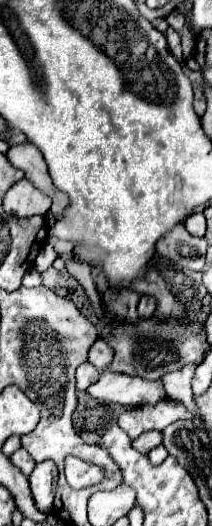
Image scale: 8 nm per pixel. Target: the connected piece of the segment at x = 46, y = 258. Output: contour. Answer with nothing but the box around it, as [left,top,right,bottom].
[35,243,59,273]

